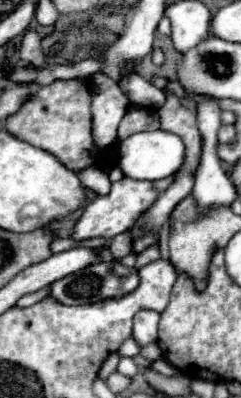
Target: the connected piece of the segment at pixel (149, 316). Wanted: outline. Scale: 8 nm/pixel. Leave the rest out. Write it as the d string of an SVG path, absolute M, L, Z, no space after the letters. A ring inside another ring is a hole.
M138 311L134 315L134 331L132 337L138 341L138 345L146 345L156 341L156 333L158 333L158 319L160 313L156 311Z

